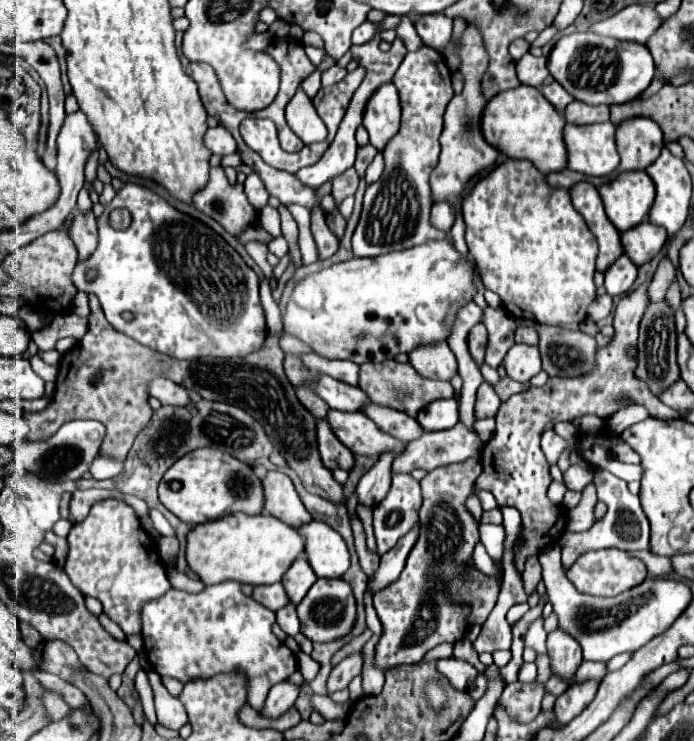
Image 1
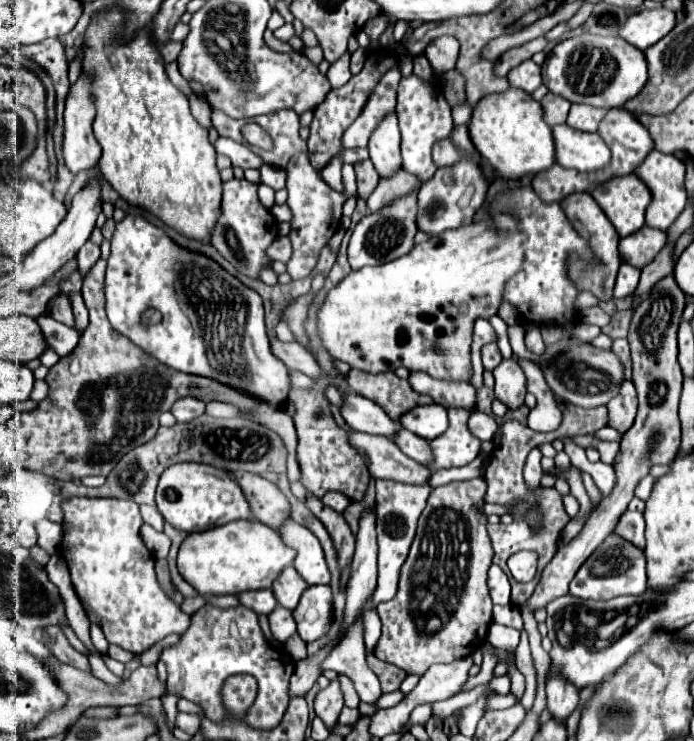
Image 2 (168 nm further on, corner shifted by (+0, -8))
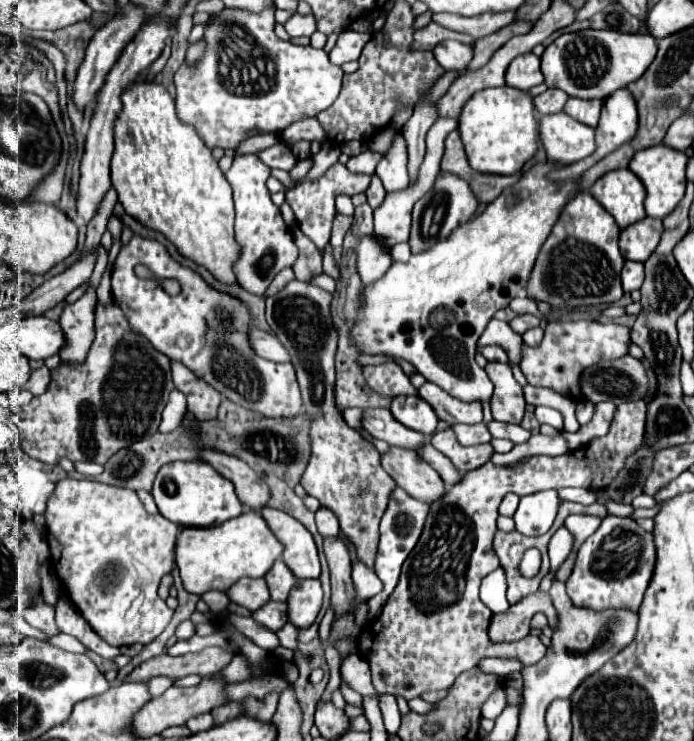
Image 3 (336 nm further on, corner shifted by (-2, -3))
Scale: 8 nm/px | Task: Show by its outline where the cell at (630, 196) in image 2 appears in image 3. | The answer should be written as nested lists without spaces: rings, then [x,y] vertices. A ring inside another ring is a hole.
[[[627,168],[601,176],[589,188],[589,194],[615,218],[619,228],[627,228],[645,218],[645,186]]]

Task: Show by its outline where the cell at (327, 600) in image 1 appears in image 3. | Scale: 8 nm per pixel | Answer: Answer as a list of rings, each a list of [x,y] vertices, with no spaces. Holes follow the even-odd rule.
[[[297,580],[297,586],[289,592],[287,606],[289,606],[289,622],[297,628],[309,628],[321,608],[323,590],[321,582],[317,580]]]

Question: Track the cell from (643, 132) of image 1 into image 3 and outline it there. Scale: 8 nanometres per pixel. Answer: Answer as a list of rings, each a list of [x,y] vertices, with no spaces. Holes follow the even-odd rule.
[[[617,90],[603,102],[601,120],[595,128],[597,150],[585,158],[589,168],[619,148],[623,142],[631,140],[637,132],[637,106],[633,94],[629,90]]]

